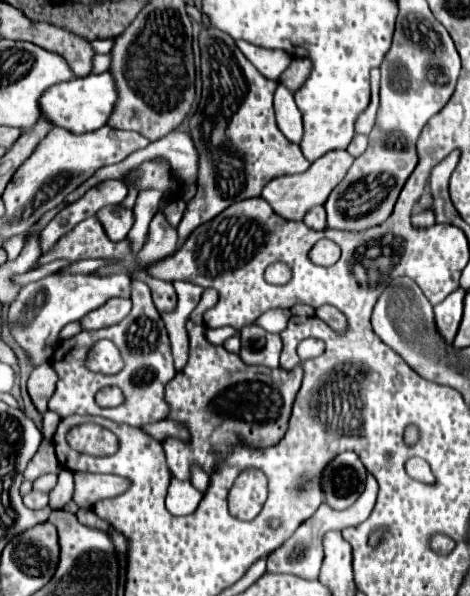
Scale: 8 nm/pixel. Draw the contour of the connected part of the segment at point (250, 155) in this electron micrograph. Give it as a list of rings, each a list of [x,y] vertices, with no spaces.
[[[206,25],[198,35],[198,43],[204,87],[196,111],[188,117],[190,135],[198,151],[198,193],[188,201],[178,225],[180,243],[184,243],[198,225],[214,219],[232,203],[260,197],[264,185],[274,177],[304,173],[310,167],[300,145],[290,143],[276,125],[272,95],[278,83],[266,79],[242,55],[228,33]]]

